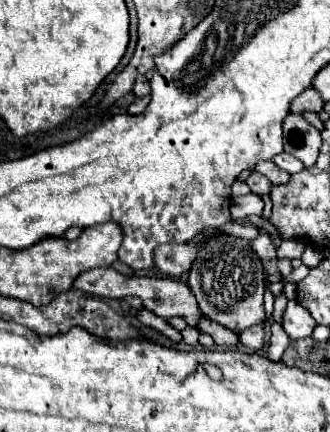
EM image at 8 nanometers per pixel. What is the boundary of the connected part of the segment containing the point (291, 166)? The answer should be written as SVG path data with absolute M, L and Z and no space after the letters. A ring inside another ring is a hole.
M278 153L272 161L274 161L280 169L288 171L290 175L292 175L292 173L298 173L298 171L302 171L302 169L304 169L302 161L300 161L300 159L296 159L296 157L294 157L294 155L290 155L290 153Z

